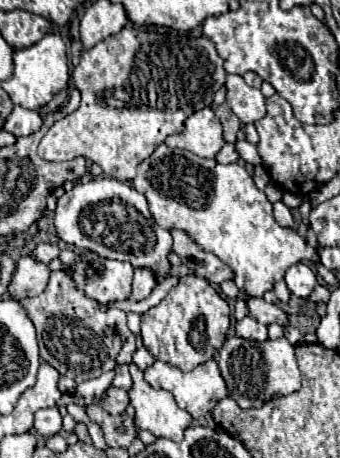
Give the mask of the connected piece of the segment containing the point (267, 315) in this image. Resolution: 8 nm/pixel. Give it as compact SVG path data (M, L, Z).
M248 297L246 299L246 307L248 307L250 317L254 317L262 325L270 325L270 323L286 325L286 321L288 321L288 315L286 315L284 309L280 309L274 303L266 303L262 297L258 297L258 299L250 299Z

